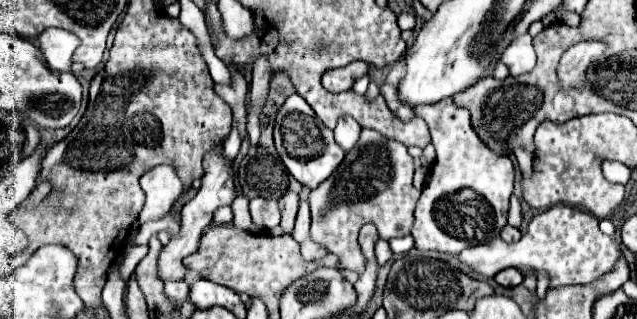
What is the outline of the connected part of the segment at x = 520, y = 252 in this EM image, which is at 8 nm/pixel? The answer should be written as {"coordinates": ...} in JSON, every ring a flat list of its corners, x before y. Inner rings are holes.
{"coordinates":[[558,204,532,218,526,234,516,244,506,244,502,238,494,238,488,244,462,250,456,258,470,266,484,278,494,278,504,268,520,270,546,270,552,278,552,288,566,284,590,284,616,264,620,256,618,246,610,236,598,228,598,218,586,210]]}

